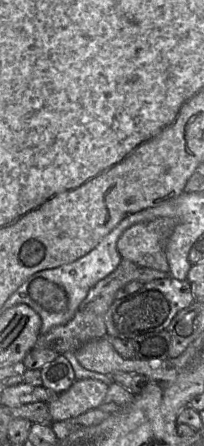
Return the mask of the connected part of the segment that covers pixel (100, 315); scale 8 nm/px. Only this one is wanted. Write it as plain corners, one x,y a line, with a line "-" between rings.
122,260
118,267
108,276
97,282
88,292
86,298
78,307
74,317
64,325
55,326
47,333
40,333
34,348
52,349
59,354
77,351
89,341
107,338
106,313
113,301
117,291
131,281
140,281
143,284
169,276
168,273
137,263

